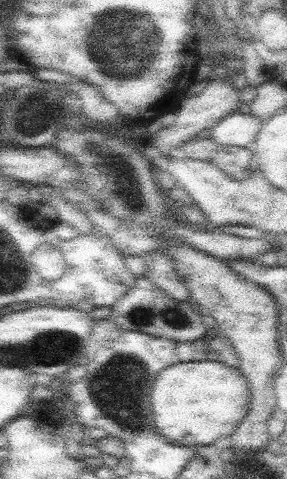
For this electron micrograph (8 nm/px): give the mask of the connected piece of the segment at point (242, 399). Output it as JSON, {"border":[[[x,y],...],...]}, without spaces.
{"border":[[[201,360],[169,365],[151,390],[151,411],[156,432],[170,444],[203,447],[222,438],[227,441],[241,425],[251,402],[249,384],[239,368]]]}

